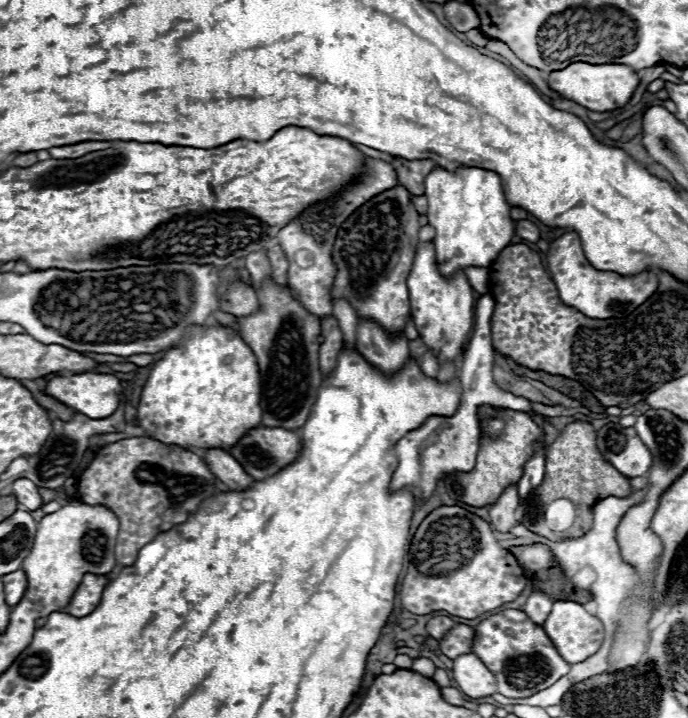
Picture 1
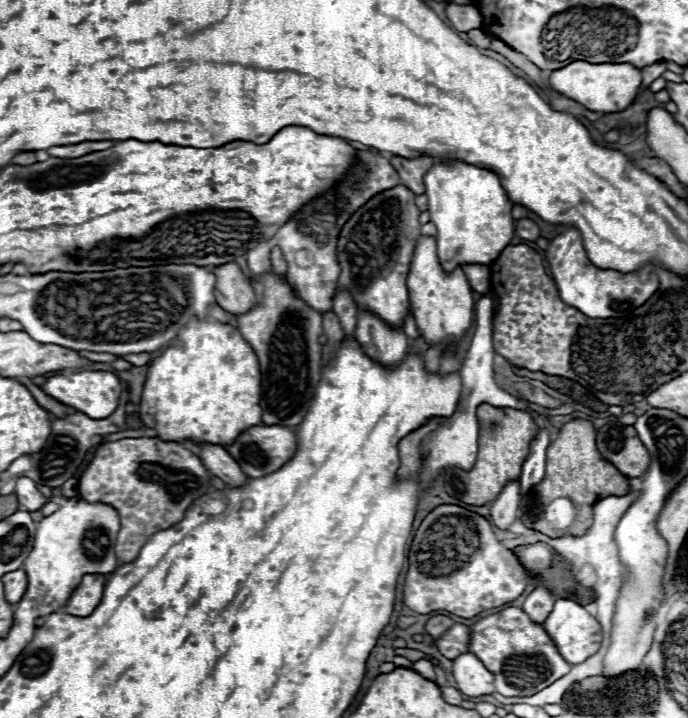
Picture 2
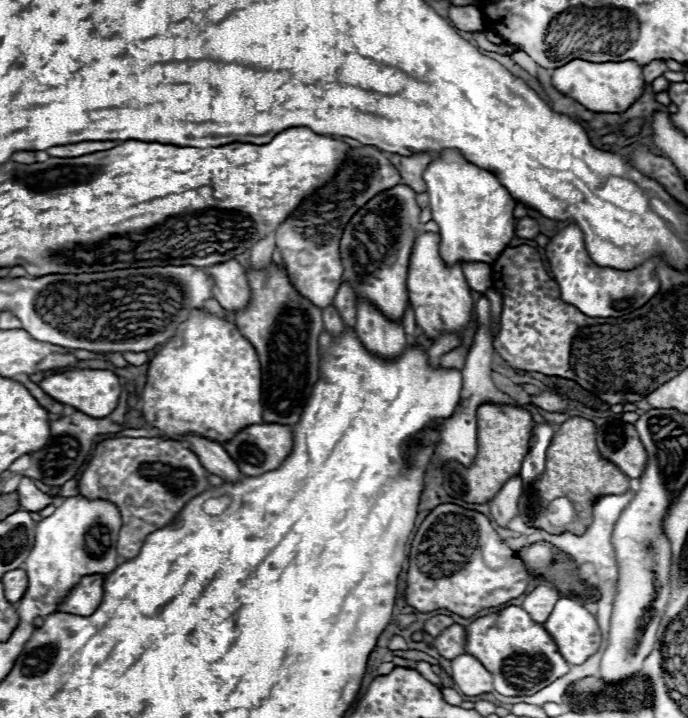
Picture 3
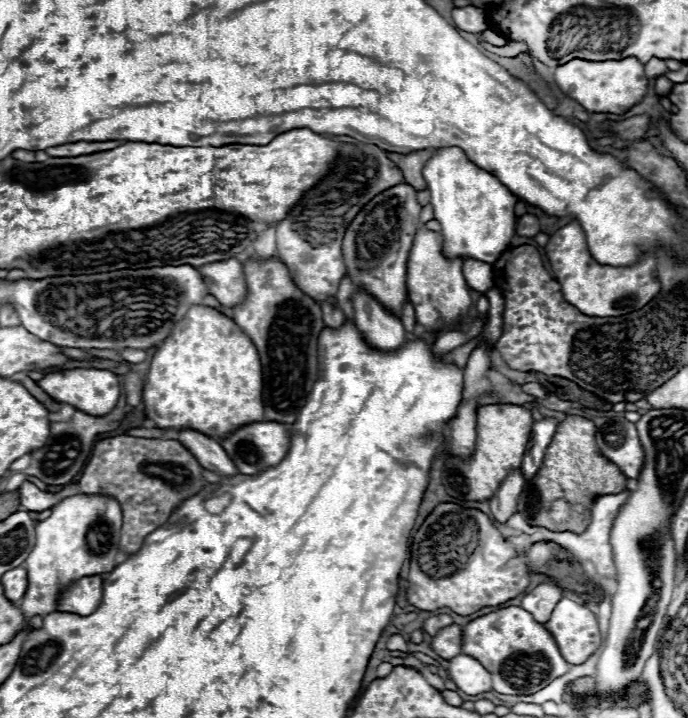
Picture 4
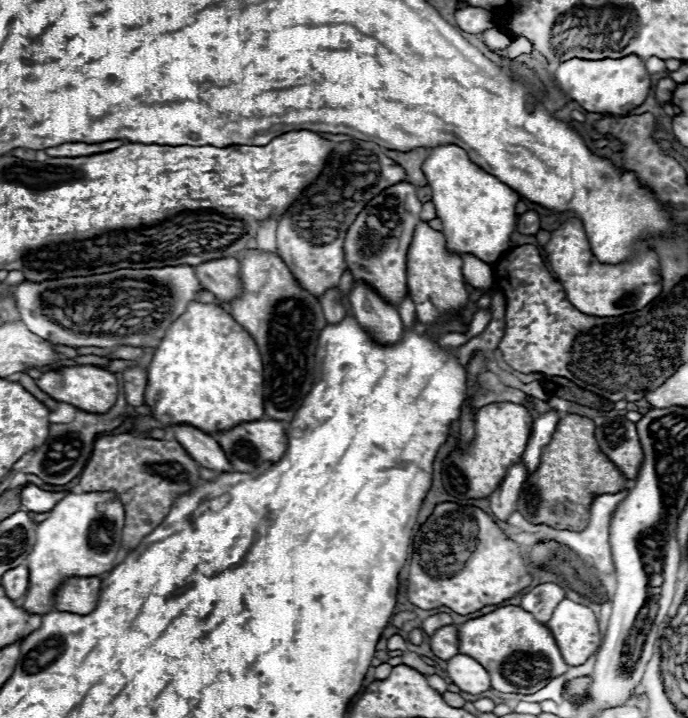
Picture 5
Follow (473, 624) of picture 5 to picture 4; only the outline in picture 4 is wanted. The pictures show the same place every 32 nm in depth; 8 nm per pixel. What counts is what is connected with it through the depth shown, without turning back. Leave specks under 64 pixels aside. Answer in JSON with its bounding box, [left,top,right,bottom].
[462,606,570,694]

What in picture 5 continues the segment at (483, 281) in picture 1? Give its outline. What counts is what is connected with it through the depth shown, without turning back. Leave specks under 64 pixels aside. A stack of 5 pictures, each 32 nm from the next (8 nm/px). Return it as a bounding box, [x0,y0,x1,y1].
[462,254,494,290]

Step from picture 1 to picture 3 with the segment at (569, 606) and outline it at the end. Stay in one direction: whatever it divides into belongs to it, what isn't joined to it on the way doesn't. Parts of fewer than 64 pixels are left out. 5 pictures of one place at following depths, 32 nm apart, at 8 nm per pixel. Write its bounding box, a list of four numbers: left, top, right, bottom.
[544,598,602,664]

